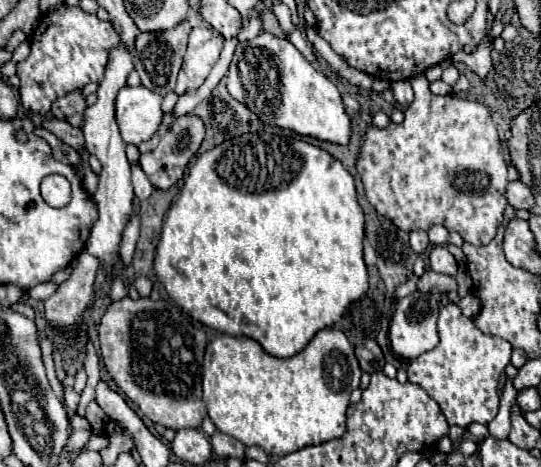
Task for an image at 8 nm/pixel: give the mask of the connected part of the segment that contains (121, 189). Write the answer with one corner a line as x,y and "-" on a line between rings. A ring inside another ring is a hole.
120,44
118,48
114,48
110,52
110,60
108,60
108,68
104,74
104,80
98,86
98,102
94,106
88,106
84,110
84,124
82,124
82,134
86,140
86,150
94,156
98,156
100,164
102,164
102,172
100,172
100,184
96,194
92,196
96,200
98,206
98,220
92,226
86,250
96,256
104,266
114,264
116,256
118,256
118,248
120,248
120,238
122,238
122,230
128,222
128,216
132,214
132,200
134,200
134,190
132,190
132,182
130,182
130,164
126,160
126,152
124,152
124,142
120,138
120,132
116,128
116,116
114,116
114,98
116,92
120,88
126,86
126,78
132,72
132,58
130,52

